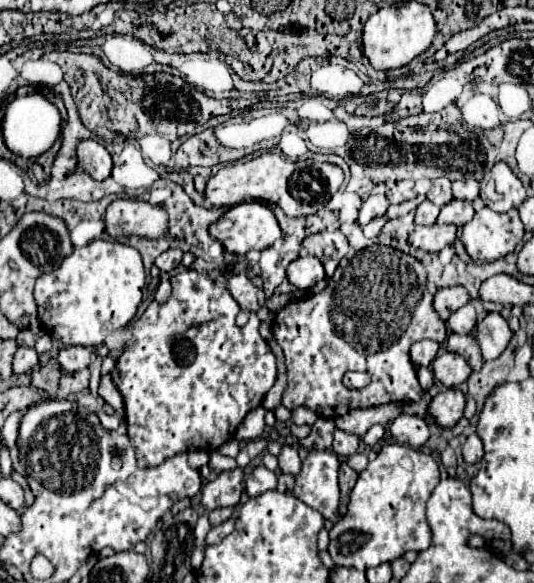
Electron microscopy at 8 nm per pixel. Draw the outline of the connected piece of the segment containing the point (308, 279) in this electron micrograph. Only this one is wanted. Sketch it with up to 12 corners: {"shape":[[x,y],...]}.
{"shape":[[316,256],[290,262],[288,280],[300,290],[326,276]]}

